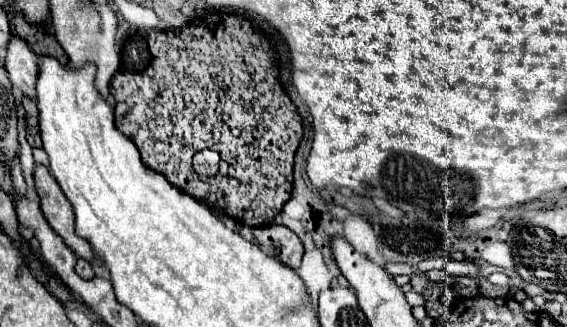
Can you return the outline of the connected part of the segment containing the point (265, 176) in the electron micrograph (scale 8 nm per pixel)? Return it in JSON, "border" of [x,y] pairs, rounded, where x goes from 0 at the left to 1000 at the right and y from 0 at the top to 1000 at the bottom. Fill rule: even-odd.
{"border":[[[314,104],[307,141],[293,153],[293,177],[279,177],[272,202],[243,202],[243,214],[257,214],[257,226],[215,214],[212,202],[194,257],[205,391],[243,446],[250,495],[289,532],[321,587],[363,618],[367,636],[388,642],[395,661],[441,697],[476,691],[497,648],[497,630],[511,612],[519,471],[533,428],[533,373],[522,324],[490,257],[490,239],[476,239],[476,202],[487,214],[487,196],[473,128],[462,141],[462,202],[469,202],[469,239],[441,239],[441,226],[413,226],[413,239],[406,239],[406,226],[342,239],[342,226],[321,226],[321,104]],[[360,453],[388,465],[388,520],[381,538],[360,544],[339,514],[339,477]]]}

